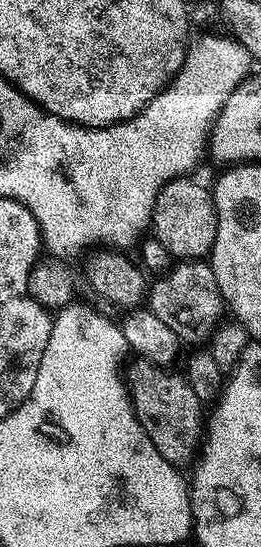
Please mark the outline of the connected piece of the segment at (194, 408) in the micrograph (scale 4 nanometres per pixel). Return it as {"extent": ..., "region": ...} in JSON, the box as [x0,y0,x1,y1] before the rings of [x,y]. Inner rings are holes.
{"extent":[125,360,205,467],"region":[[[135,360],[128,370],[126,367],[125,381],[137,420],[145,428],[149,440],[153,440],[153,448],[157,448],[171,466],[190,467],[196,461],[205,438],[205,404],[197,400],[182,373],[170,373],[173,373],[170,369]]]}

